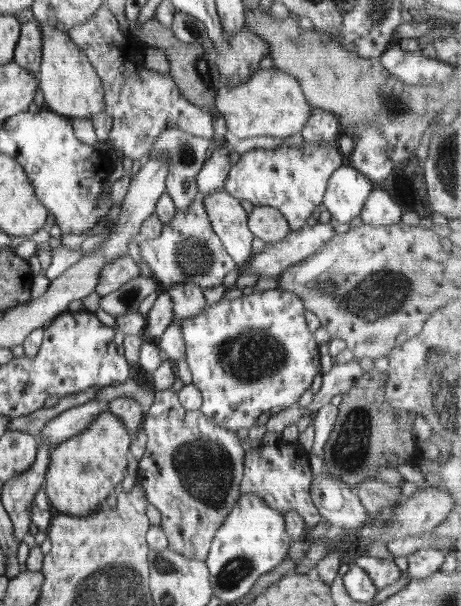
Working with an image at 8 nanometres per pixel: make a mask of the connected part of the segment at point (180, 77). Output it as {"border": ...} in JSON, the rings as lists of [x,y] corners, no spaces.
{"border":[[[155,16],[144,22],[139,35],[145,46],[156,46],[156,48],[164,52],[170,63],[170,76],[174,78],[179,91],[192,104],[212,114],[212,118],[214,118],[212,121],[214,123],[216,117],[213,112],[218,112],[218,108],[216,108],[216,95],[218,95],[218,89],[224,86],[224,82],[220,80],[221,75],[216,63],[218,56],[207,54],[200,43],[182,43],[180,40],[177,40],[171,28],[162,26]]]}

